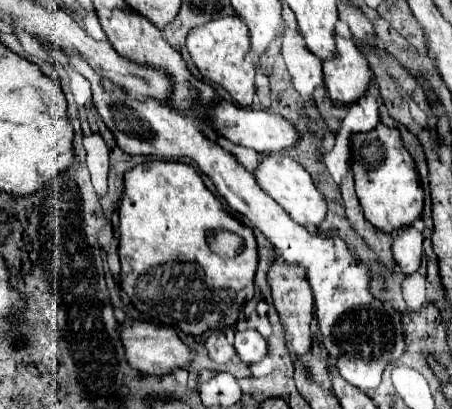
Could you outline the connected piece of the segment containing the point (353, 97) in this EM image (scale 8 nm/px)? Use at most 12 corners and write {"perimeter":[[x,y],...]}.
{"perimeter":[[336,36],[338,58],[324,62],[334,104],[352,106],[372,70],[352,40]]}

